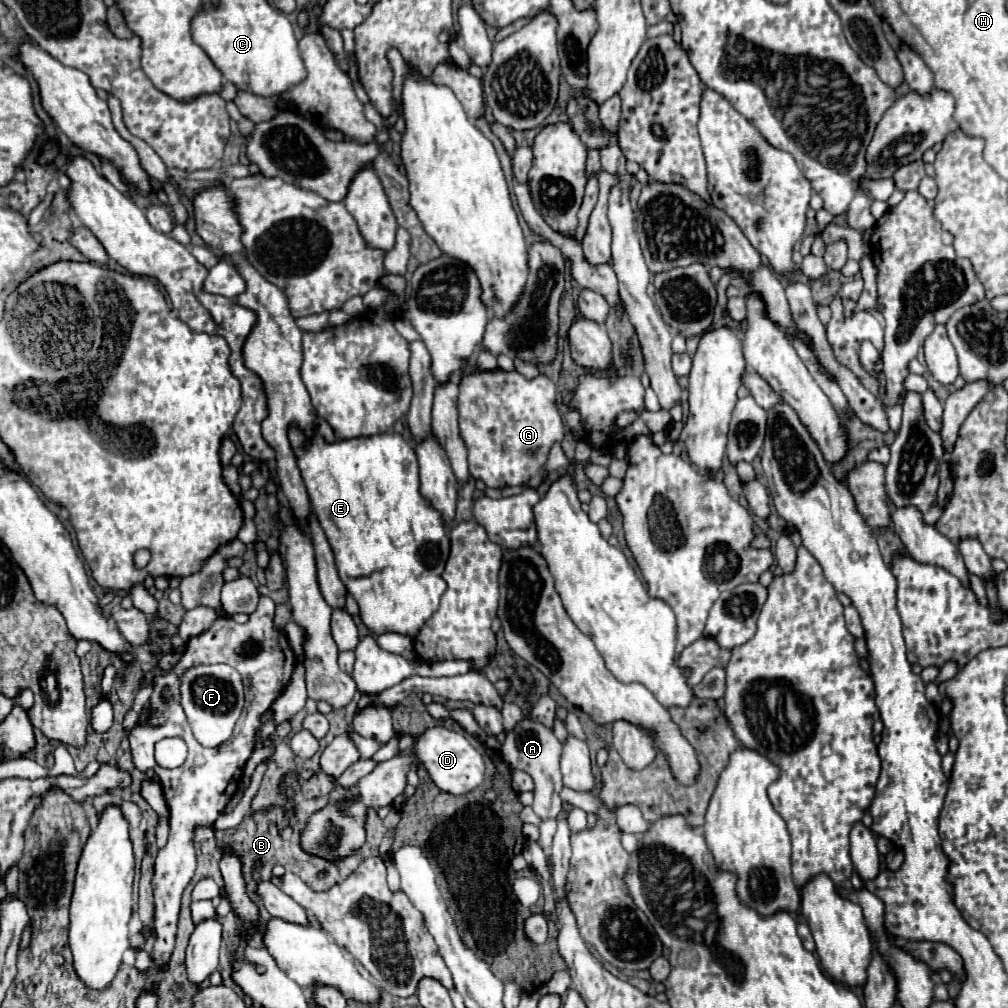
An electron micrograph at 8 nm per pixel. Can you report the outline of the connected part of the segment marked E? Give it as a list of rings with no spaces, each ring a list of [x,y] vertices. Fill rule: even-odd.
[[[290,427],[290,443],[310,495],[312,513],[334,551],[342,583],[360,607],[362,623],[372,635],[400,633],[416,637],[424,623],[436,613],[438,601],[446,591],[442,571],[450,551],[450,539],[446,535],[442,515],[432,509],[418,491],[416,453],[398,433],[358,437],[330,445],[322,435],[314,435],[314,439],[308,441],[298,427]]]

